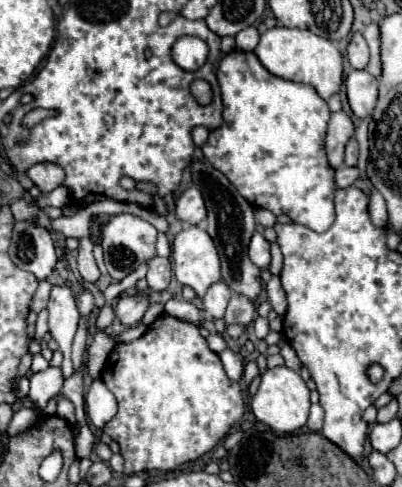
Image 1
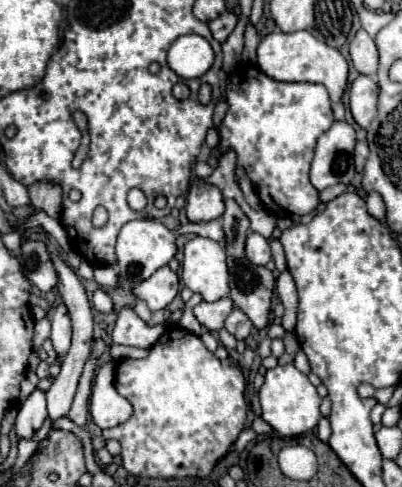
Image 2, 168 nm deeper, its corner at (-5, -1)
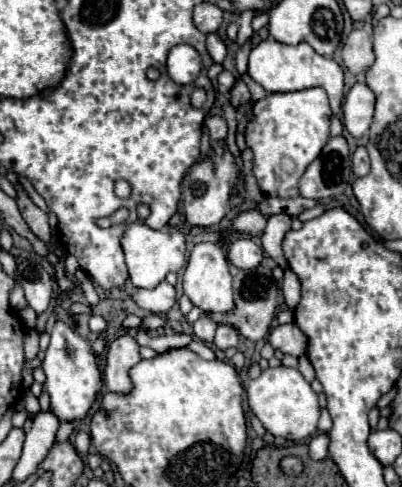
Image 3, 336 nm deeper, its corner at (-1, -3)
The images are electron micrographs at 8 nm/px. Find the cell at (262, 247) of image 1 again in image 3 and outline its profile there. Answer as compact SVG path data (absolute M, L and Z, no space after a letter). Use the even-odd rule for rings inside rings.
M238 238L230 246L230 260L236 268L242 268L242 270L256 268L262 262L262 256L264 256L262 248L250 238Z

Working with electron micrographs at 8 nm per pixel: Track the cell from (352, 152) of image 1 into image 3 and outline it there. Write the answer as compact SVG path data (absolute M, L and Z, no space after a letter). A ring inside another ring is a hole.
M358 146L352 156L352 170L356 176L366 176L370 172L370 158L364 146Z

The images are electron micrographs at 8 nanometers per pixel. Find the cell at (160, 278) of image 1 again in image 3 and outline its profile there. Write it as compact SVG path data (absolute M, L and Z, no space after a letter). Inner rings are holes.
M164 280L164 282L160 282L160 284L158 284L156 288L152 288L152 290L140 290L140 288L138 288L138 290L132 294L132 300L134 300L140 308L144 308L144 310L148 310L148 312L152 312L152 314L166 314L166 312L174 306L176 294L174 294L174 286Z

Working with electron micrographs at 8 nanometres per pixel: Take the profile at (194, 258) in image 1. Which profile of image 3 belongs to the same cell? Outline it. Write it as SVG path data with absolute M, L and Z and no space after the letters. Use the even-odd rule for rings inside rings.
M202 242L202 244L194 246L194 250L190 252L190 258L188 258L184 276L182 276L182 286L184 286L184 294L192 300L192 304L204 312L230 312L234 308L232 276L230 276L228 264L226 264L226 256L212 242Z

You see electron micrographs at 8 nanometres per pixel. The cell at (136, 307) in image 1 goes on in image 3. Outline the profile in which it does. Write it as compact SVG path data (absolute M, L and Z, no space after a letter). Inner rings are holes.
M122 334L110 342L104 368L104 382L110 392L128 392L132 388L128 370L140 362L138 350L140 346L130 334Z

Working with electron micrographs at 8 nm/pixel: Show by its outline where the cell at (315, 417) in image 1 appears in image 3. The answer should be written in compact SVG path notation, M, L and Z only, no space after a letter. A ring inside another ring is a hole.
M316 434L310 440L310 458L312 460L324 460L328 458L328 436L326 434Z

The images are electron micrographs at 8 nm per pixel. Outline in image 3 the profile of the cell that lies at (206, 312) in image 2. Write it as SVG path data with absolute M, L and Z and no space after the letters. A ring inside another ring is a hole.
M200 316L194 324L192 324L192 328L194 328L194 336L196 338L200 338L202 342L212 342L212 338L214 338L214 332L216 332L216 322L212 322L208 316Z

